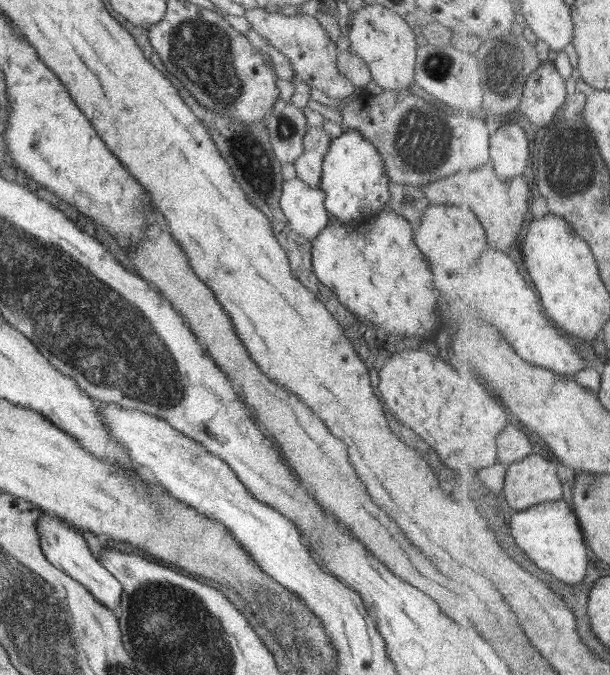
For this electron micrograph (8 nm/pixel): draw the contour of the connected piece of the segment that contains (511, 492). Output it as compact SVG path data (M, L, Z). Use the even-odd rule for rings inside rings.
M542 454L512 463L504 500L513 509L525 511L537 504L562 500L566 494L558 466Z

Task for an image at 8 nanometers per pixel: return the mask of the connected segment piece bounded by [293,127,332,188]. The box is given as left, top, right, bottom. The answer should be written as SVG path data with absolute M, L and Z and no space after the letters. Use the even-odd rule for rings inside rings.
M310 127L303 138L304 152L293 162L297 177L312 188L320 186L324 157L331 140L322 127Z

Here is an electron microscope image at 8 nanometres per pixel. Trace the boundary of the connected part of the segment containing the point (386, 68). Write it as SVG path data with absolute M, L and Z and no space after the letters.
M378 2L374 4L366 4L359 8L356 12L348 16L351 17L351 26L348 26L350 41L350 50L354 51L368 66L372 80L383 88L385 91L404 91L414 84L414 66L416 64L417 47L416 37L418 32L412 29L406 22L406 16L384 8Z

